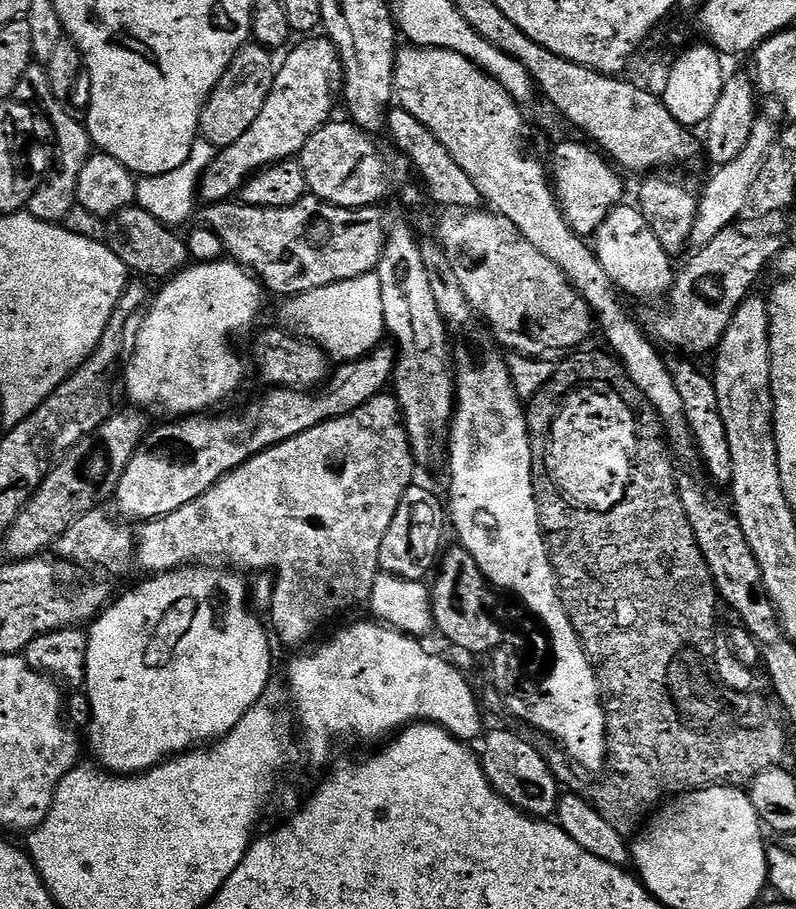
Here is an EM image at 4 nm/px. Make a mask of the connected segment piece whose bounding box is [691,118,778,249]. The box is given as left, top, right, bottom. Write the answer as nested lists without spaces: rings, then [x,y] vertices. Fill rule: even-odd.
[[[764,118],[757,119],[754,130],[750,134],[750,142],[746,142],[746,150],[734,158],[734,162],[721,164],[715,169],[716,173],[708,180],[708,185],[704,188],[704,193],[699,193],[698,214],[694,222],[692,231],[691,247],[693,249],[706,246],[713,238],[718,238],[722,230],[733,227],[736,220],[746,212],[746,198],[750,194],[750,186],[754,186],[754,178],[758,178],[758,170],[762,162],[768,156],[768,151],[772,149],[772,143],[776,141],[778,128],[775,128],[770,121]]]

